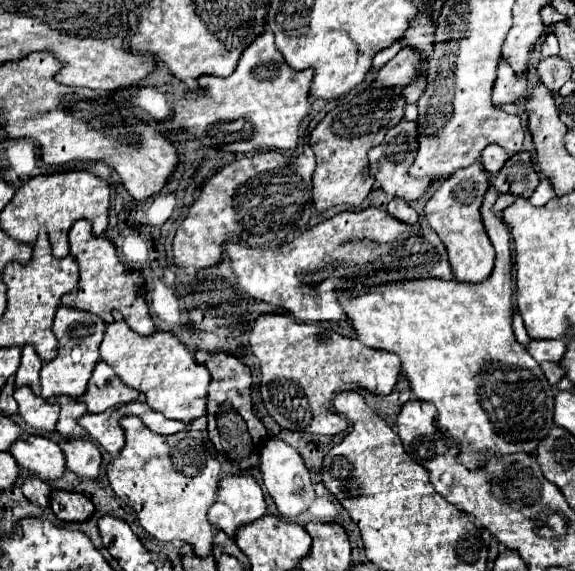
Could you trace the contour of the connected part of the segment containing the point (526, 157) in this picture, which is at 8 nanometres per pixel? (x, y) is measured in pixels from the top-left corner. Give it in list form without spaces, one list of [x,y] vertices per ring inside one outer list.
[[[522,150],[504,162],[500,172],[496,174],[492,186],[496,192],[508,192],[514,196],[530,198],[532,190],[540,182],[534,166],[532,166],[532,154],[528,150]]]

